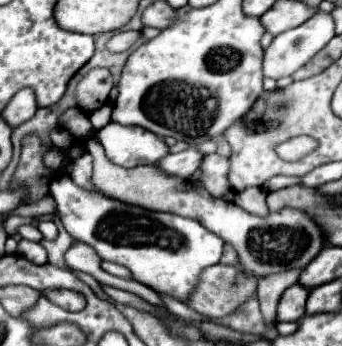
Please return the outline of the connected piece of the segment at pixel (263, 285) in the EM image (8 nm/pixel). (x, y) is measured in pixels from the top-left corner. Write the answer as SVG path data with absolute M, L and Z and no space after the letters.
M284 271L282 275L266 275L258 279L258 303L262 309L264 323L270 327L276 325L276 307L282 293L298 283L300 271Z

